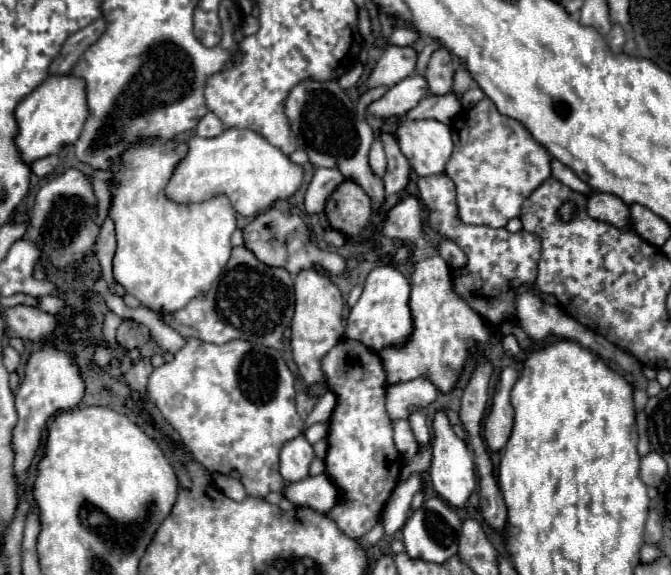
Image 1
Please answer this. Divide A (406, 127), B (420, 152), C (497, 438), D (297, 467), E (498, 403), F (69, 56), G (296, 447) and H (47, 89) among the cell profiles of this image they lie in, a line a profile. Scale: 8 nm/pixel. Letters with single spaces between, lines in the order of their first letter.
A B
C E
D G
F
H

